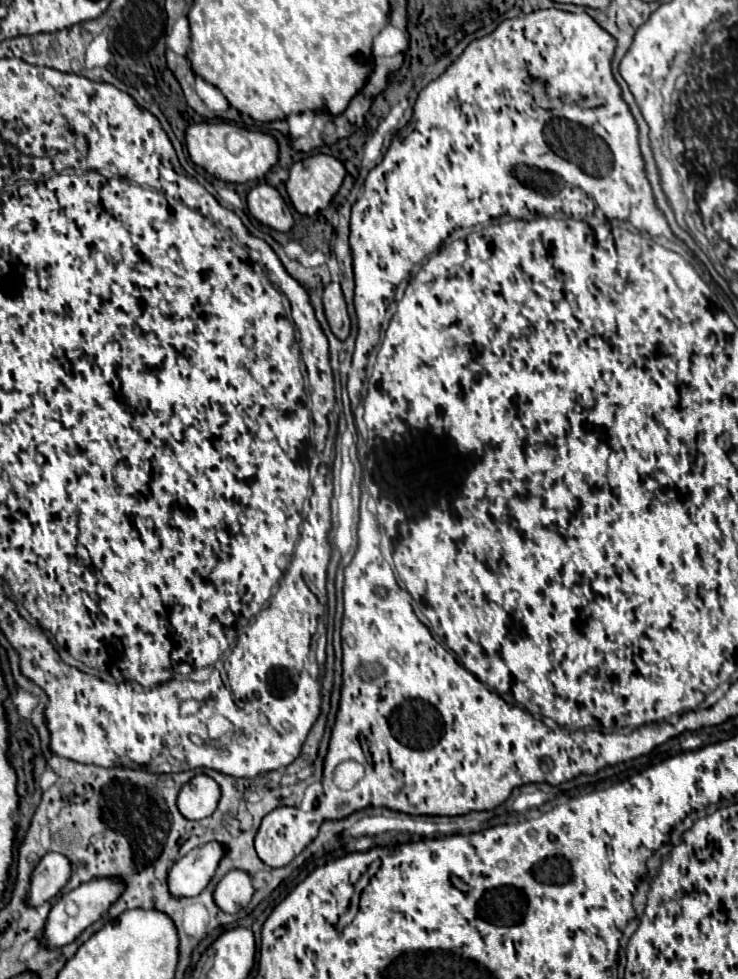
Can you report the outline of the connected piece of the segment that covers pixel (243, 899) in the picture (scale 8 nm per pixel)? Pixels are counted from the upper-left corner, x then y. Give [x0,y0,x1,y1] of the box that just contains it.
[214,870,254,914]

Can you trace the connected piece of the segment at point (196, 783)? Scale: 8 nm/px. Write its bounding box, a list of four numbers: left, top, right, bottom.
[178,774,220,820]

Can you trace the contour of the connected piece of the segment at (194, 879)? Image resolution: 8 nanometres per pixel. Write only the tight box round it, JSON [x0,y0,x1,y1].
[168,842,224,898]

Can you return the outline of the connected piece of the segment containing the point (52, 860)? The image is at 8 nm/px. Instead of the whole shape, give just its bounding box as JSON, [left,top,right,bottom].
[28,852,72,906]

